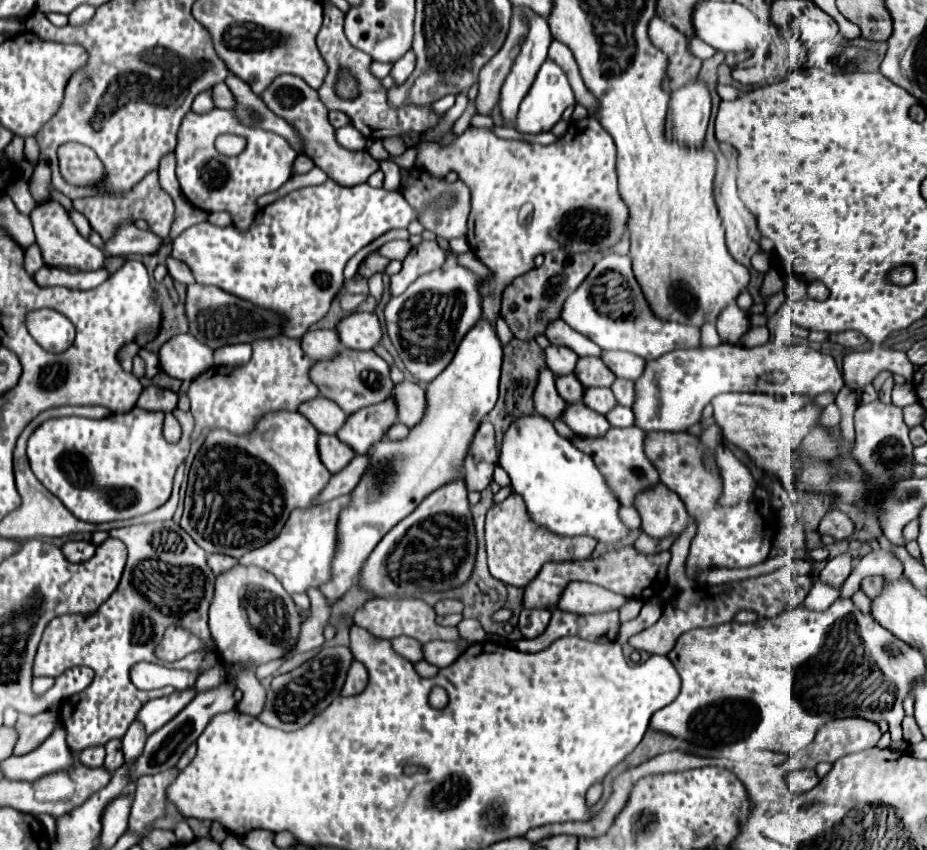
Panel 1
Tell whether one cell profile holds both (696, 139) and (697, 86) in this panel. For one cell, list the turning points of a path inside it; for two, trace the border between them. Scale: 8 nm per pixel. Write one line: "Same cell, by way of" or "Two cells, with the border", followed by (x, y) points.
Same cell, by way of (694, 113)

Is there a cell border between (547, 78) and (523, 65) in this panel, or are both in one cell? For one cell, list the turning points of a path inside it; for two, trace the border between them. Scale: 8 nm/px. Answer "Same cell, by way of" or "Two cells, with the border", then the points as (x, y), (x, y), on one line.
Two cells, with the border (514, 125), (520, 103), (530, 90), (543, 62), (549, 56)

